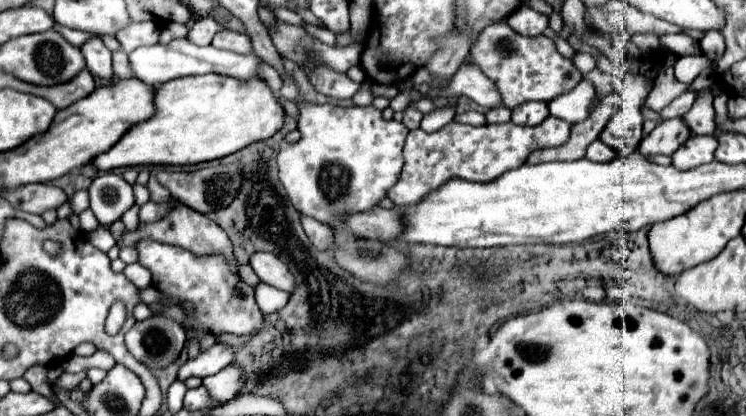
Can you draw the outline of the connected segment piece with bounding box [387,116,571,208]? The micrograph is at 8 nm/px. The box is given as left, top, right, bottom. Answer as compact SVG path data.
M555 116L545 118L541 126L517 126L507 122L475 128L459 122L449 122L433 134L427 134L423 130L411 130L403 146L405 166L401 178L387 196L395 202L395 206L403 208L421 202L427 192L437 190L451 178L461 178L469 182L495 180L495 176L501 176L503 172L521 166L533 150L565 144L569 140L569 130L571 124Z

